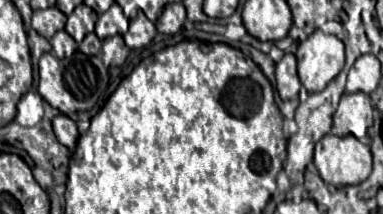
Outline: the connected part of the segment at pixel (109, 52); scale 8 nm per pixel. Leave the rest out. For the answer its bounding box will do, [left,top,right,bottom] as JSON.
[101,35,129,66]

